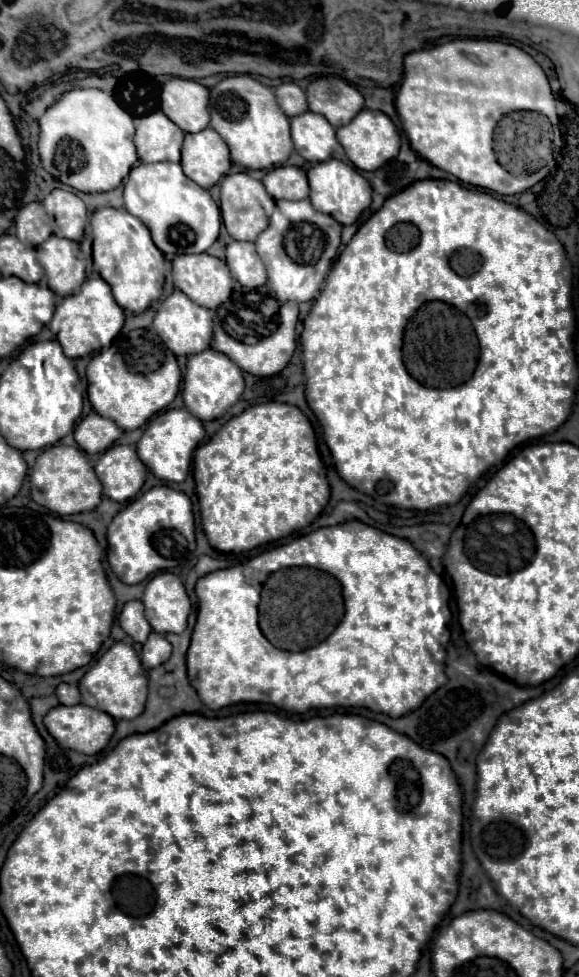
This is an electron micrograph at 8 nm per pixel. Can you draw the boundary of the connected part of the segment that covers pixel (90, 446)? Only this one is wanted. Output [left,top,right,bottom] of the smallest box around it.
[75,412,123,454]

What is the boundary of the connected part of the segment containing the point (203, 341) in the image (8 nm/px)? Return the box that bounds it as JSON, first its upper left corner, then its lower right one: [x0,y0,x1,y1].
[153,290,213,356]

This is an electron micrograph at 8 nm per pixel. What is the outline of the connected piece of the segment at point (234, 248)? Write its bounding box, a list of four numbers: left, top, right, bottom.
[227,242,267,288]

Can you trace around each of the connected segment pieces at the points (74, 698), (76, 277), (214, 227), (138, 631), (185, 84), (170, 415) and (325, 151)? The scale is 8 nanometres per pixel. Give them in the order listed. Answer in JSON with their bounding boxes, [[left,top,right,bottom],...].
[[55,684,79,706],[37,236,85,296],[123,162,221,254],[119,600,151,642],[161,78,209,132],[137,408,205,482],[291,112,337,162]]

